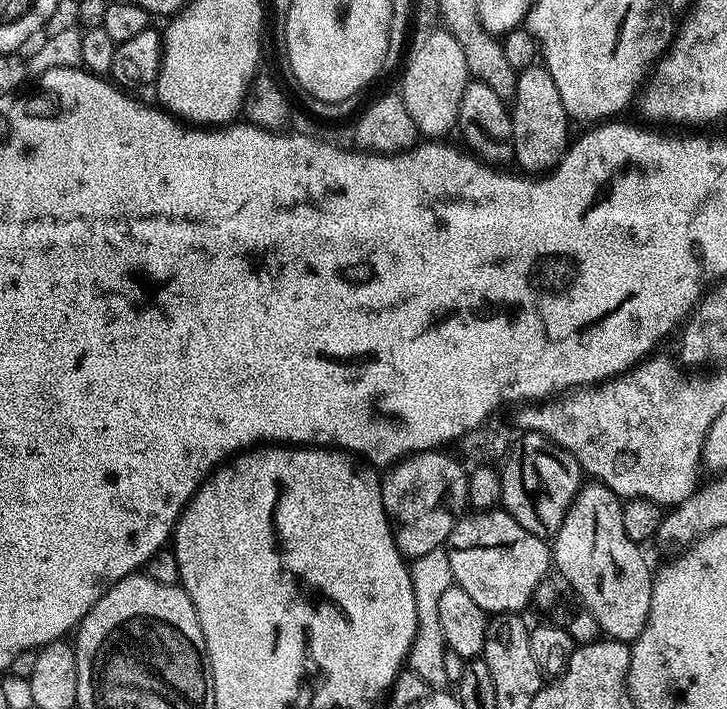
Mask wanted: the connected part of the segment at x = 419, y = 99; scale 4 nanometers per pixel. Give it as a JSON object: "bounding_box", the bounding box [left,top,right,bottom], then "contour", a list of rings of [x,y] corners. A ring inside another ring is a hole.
{"bounding_box":[398,26,469,138],"contour":[[[437,26],[420,32],[416,37],[411,37],[406,48],[406,63],[403,65],[404,81],[398,88],[398,95],[404,100],[406,110],[410,110],[410,118],[414,118],[417,133],[424,138],[444,138],[448,131],[457,127],[458,106],[462,106],[462,94],[469,82],[466,54],[462,54],[462,46],[450,34],[447,28]]]}

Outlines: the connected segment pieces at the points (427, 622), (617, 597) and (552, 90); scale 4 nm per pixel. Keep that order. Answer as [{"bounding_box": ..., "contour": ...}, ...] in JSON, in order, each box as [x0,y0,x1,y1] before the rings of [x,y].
[{"bounding_box":[406,546,454,688],"contour":[[[441,546],[430,550],[430,554],[415,557],[411,561],[410,571],[414,586],[414,604],[418,606],[418,626],[406,664],[415,676],[422,678],[422,682],[435,688],[444,688],[448,684],[446,654],[449,650],[442,634],[442,622],[438,622],[438,598],[442,598],[444,591],[454,584],[447,547]]]},{"bounding_box":[550,482,654,642],"contour":[[[588,482],[580,489],[580,493],[572,499],[566,518],[557,530],[550,544],[555,571],[561,572],[574,586],[576,600],[592,617],[595,627],[605,637],[631,642],[637,640],[648,624],[650,614],[650,598],[652,597],[652,581],[654,572],[648,569],[644,561],[641,545],[626,538],[626,530],[622,530],[622,500],[615,496],[605,484]]]},{"bounding_box":[510,66,570,174],"contour":[[[531,66],[519,69],[516,77],[516,92],[510,101],[512,113],[511,155],[516,155],[519,167],[528,174],[543,174],[553,168],[564,156],[570,143],[570,121],[558,95],[558,86],[550,78],[548,69]]]}]

